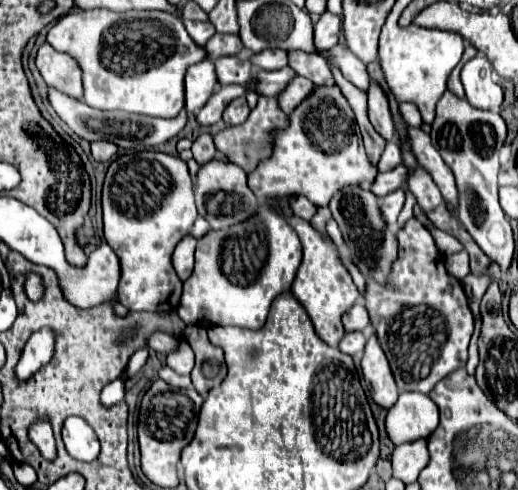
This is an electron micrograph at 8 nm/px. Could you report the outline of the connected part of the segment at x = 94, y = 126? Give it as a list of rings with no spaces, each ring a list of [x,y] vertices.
[[[49,88],[49,102],[55,108],[55,112],[59,114],[59,118],[63,122],[67,122],[73,130],[73,134],[77,134],[79,138],[85,138],[89,142],[93,140],[109,140],[113,144],[117,144],[123,150],[143,150],[149,146],[157,146],[163,144],[171,138],[175,138],[187,124],[187,110],[183,108],[175,118],[153,118],[153,116],[135,116],[129,112],[103,112],[103,110],[95,110],[89,108],[85,102],[79,102],[75,98],[69,98],[53,88]]]

